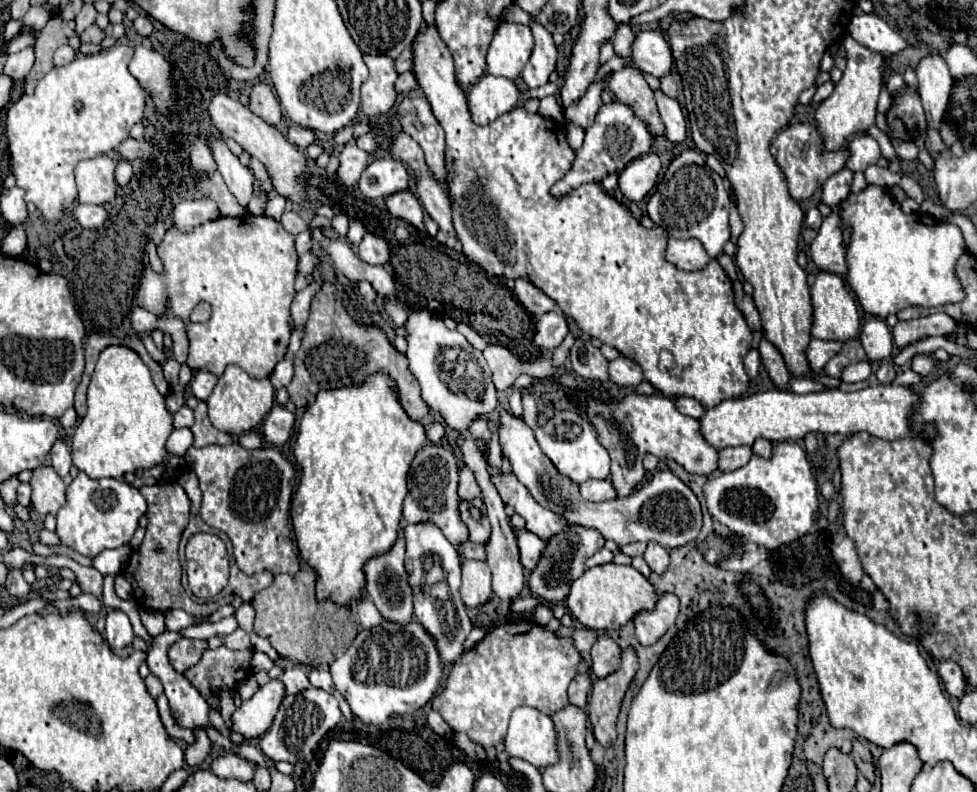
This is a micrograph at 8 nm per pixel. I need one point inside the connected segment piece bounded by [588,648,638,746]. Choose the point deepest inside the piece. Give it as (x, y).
(607, 694)

